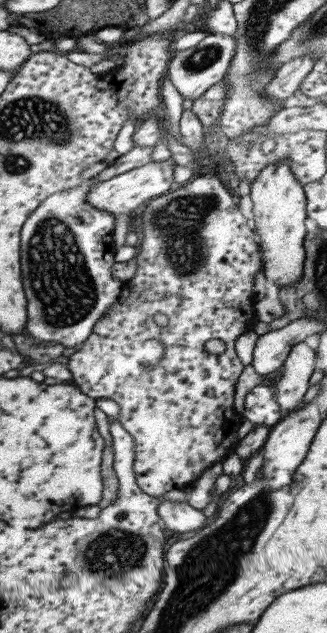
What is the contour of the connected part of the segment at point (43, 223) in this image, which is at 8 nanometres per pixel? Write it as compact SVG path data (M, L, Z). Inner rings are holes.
M135 147L129 152L119 155L108 163L94 177L82 180L81 184L52 193L47 196L25 219L21 227L21 279L23 291L27 299L26 336L36 341L55 341L64 347L79 346L93 329L93 324L101 318L107 307L115 302L121 291L121 282L112 277L113 253L115 251L112 232L114 229L113 214L99 210L85 203L85 193L97 181L107 181L124 172L141 167L151 161L153 147Z

